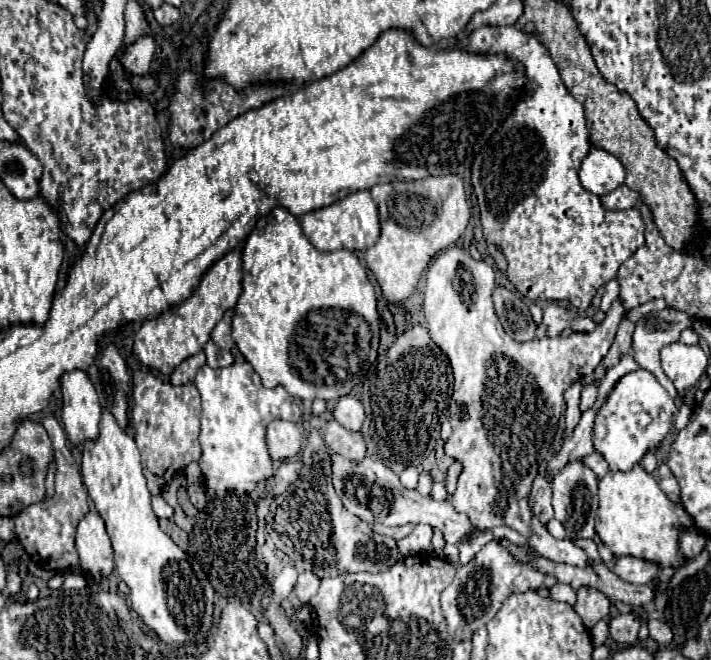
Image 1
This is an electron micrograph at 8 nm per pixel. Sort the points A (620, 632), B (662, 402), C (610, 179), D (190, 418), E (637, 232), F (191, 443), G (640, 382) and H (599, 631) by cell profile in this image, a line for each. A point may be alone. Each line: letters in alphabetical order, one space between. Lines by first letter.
A
B G
C
D F
E
H

